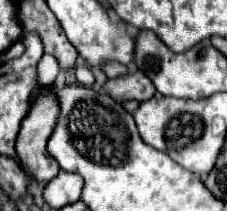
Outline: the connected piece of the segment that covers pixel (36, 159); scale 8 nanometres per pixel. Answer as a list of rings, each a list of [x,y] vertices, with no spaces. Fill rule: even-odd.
[[[40,87],[38,95],[36,95],[32,107],[30,107],[30,113],[22,121],[22,127],[20,127],[20,133],[18,133],[18,141],[16,141],[16,153],[20,157],[22,167],[28,171],[28,175],[32,175],[34,179],[44,181],[44,183],[54,179],[58,175],[58,171],[60,171],[56,159],[52,159],[52,155],[46,149],[46,143],[48,143],[48,139],[50,139],[50,135],[54,131],[54,125],[58,123],[58,117],[60,117],[58,95],[54,91],[48,91],[46,87]]]

